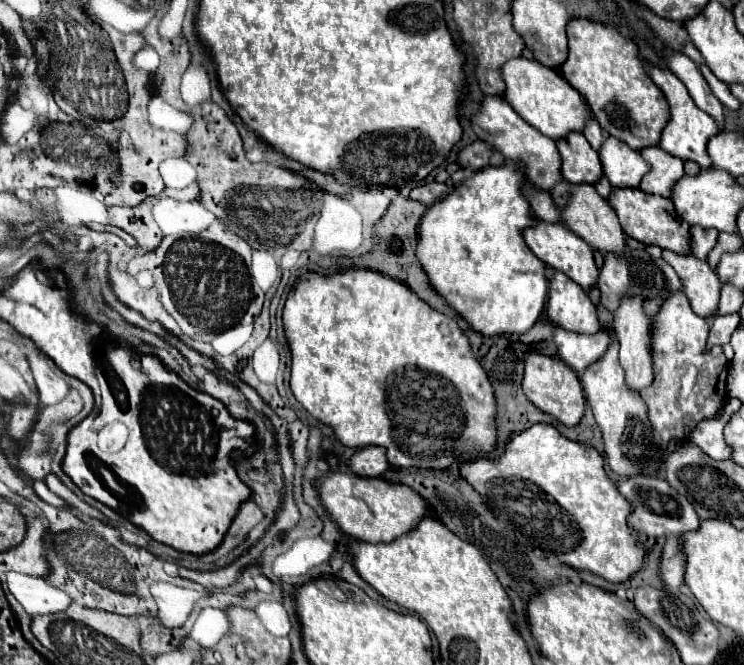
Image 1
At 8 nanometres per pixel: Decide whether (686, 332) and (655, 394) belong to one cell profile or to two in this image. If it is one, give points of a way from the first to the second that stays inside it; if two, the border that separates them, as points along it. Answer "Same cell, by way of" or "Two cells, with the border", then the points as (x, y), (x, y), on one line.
Same cell, by way of (695, 348), (680, 357), (672, 357)

